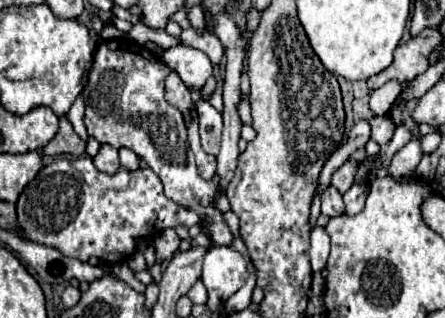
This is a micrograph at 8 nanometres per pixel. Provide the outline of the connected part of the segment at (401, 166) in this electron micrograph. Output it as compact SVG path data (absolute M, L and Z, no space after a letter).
M410 140L390 162L388 172L392 176L406 176L406 174L414 174L416 166L422 158L422 148L418 140Z

